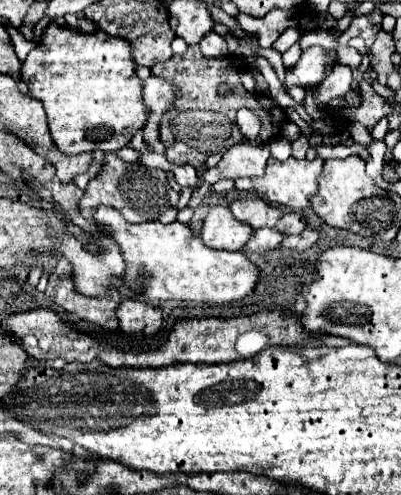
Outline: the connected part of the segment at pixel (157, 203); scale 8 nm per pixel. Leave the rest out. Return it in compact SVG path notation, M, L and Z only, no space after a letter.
M105 153L101 171L89 181L89 187L79 199L79 213L85 219L93 221L93 211L97 205L109 205L115 207L117 211L129 207L129 209L145 209L145 213L149 213L147 215L149 219L161 219L163 223L169 223L175 221L177 217L177 199L179 193L169 185L167 175L161 169L153 169L143 163L127 163L115 157L115 153Z

